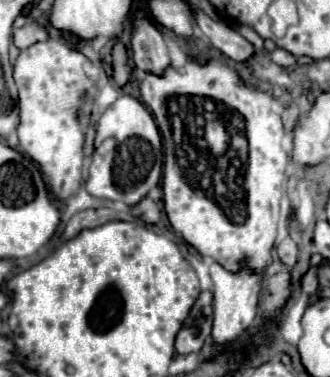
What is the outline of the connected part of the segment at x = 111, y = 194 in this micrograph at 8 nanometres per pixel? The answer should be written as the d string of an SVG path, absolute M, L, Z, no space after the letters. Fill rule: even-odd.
M120 96L98 120L96 150L92 156L90 178L86 190L92 196L118 200L128 206L140 202L162 174L162 143L160 132L150 112L134 96Z

